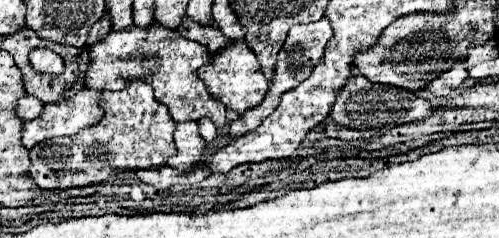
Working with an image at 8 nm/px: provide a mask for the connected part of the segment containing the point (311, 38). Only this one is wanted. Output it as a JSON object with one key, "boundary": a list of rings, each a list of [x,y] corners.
{"boundary":[[[323,16],[321,20],[317,20],[313,24],[295,24],[289,30],[283,48],[277,54],[277,66],[273,72],[273,80],[269,82],[269,92],[265,94],[265,100],[261,104],[257,104],[257,108],[251,108],[249,112],[243,112],[237,120],[233,120],[229,124],[229,134],[223,138],[223,142],[237,140],[245,132],[257,128],[277,108],[281,94],[285,94],[287,90],[293,90],[297,84],[301,84],[301,80],[305,80],[305,76],[309,76],[309,72],[313,72],[313,64],[317,64],[317,60],[321,60],[321,56],[325,54],[325,44],[329,42],[331,36],[333,36],[333,28],[331,28],[327,16]]]}

